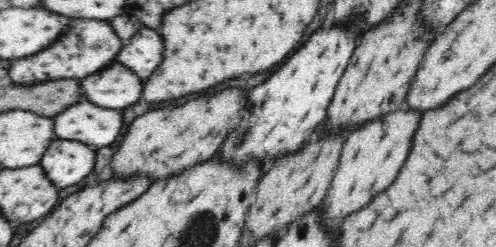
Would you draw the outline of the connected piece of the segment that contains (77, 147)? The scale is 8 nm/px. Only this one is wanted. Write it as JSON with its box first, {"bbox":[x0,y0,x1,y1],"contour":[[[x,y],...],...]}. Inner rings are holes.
{"bbox":[40,140,96,188],"contour":[[[56,140],[42,156],[40,166],[56,188],[66,188],[82,182],[92,172],[94,160],[96,154],[86,144],[74,140]]]}

